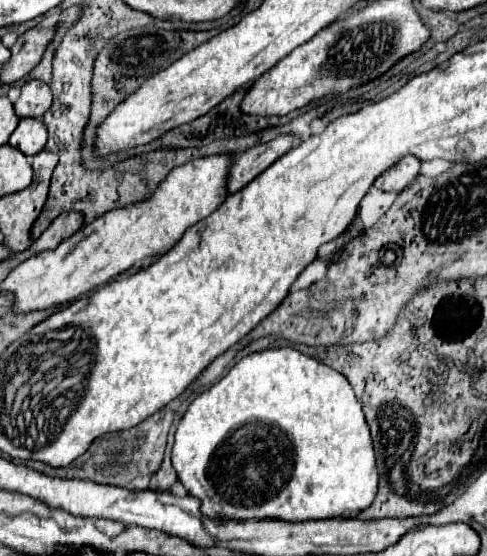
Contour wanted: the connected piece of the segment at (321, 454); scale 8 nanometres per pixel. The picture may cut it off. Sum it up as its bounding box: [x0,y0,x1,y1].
[171,346,379,522]

